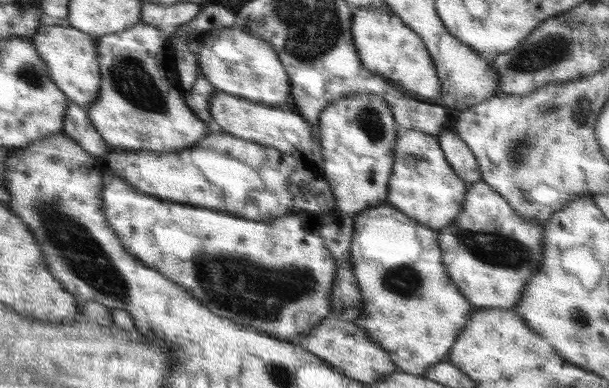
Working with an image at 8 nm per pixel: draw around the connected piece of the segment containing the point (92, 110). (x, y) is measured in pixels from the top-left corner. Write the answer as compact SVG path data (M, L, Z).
M140 22L126 30L96 38L98 65L100 65L100 95L86 106L88 119L104 141L112 148L150 150L150 152L178 152L196 146L212 132L221 133L216 124L206 123L184 101L186 90L177 81L172 58L173 44L168 31Z

